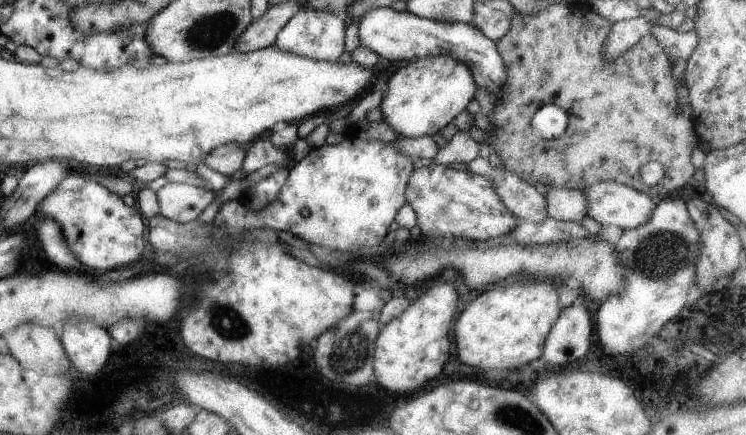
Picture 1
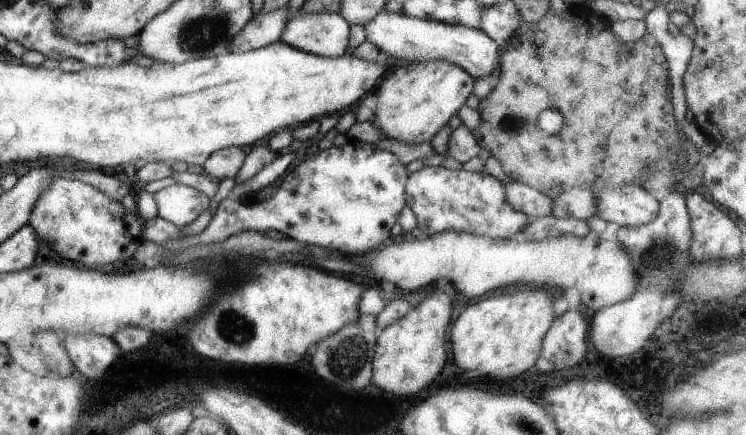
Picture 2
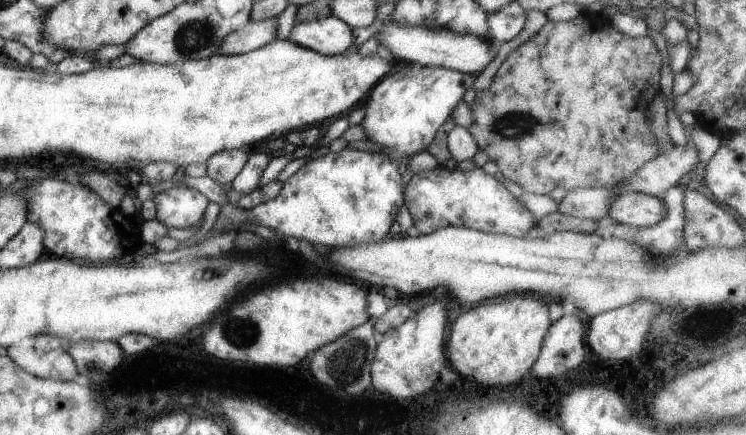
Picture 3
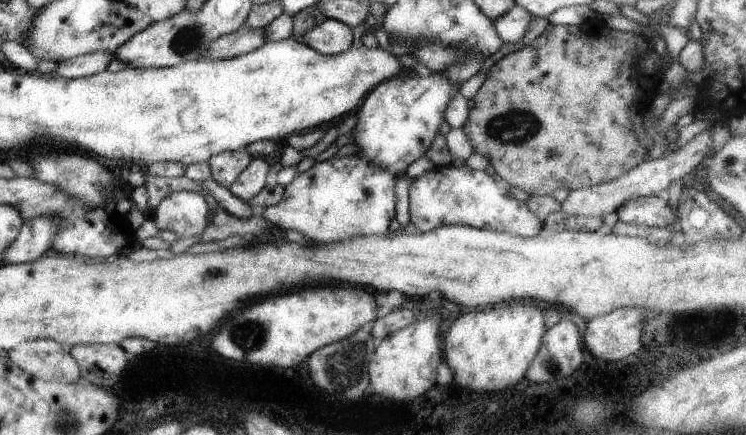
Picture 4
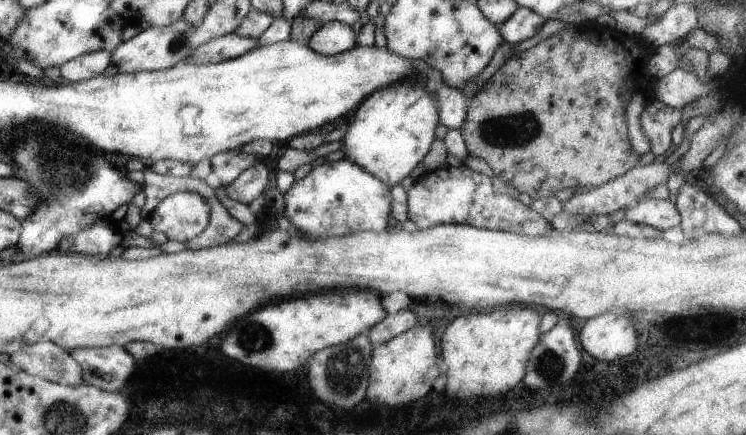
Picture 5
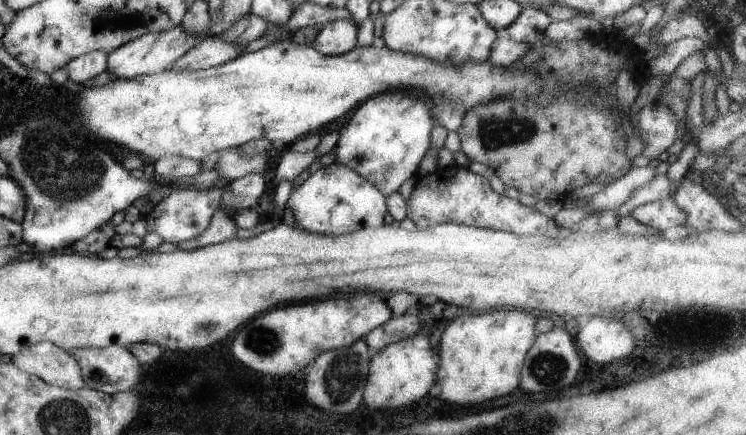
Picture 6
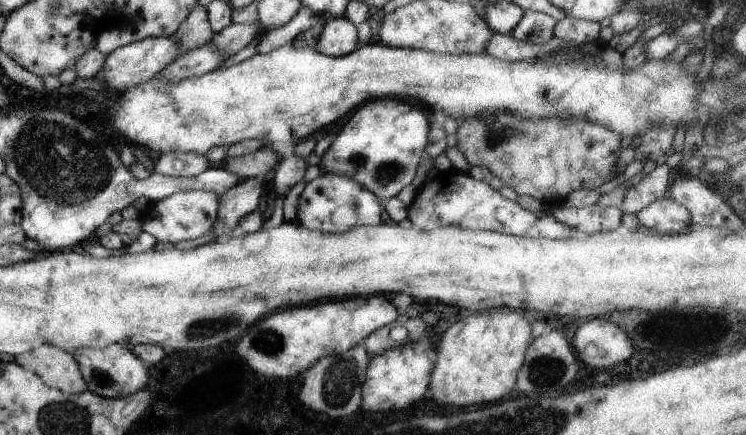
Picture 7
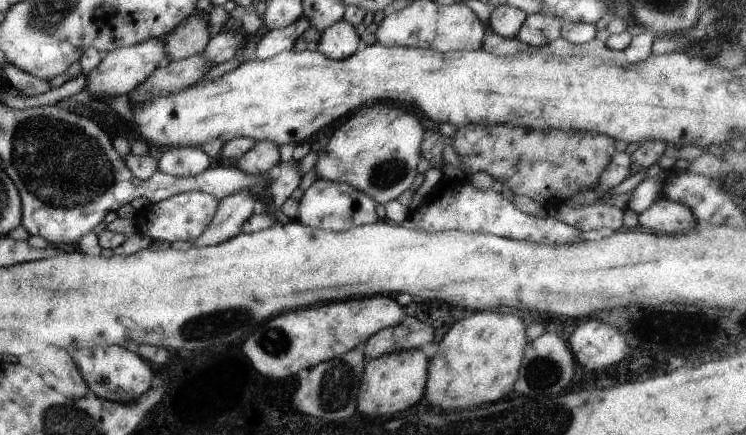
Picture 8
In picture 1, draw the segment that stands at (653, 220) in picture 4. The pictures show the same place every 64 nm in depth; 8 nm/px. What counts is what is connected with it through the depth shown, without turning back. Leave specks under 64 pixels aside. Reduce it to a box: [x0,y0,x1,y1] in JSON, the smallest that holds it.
[584,181,656,229]

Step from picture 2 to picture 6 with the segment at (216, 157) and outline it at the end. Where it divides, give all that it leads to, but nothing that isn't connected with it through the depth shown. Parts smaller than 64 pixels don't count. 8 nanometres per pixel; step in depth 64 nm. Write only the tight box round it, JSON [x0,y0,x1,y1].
[216,149,268,182]

